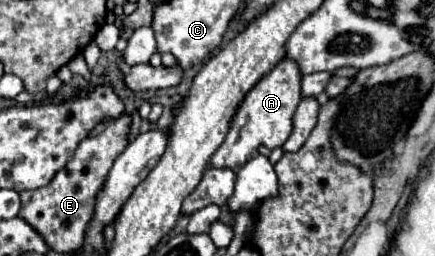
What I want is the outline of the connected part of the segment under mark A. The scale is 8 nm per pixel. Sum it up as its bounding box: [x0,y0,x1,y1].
[210,60,300,168]

